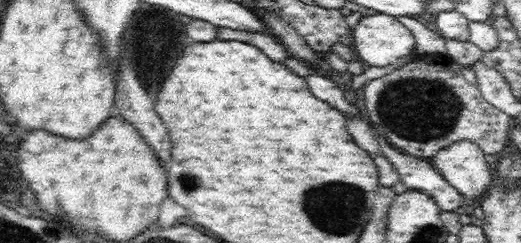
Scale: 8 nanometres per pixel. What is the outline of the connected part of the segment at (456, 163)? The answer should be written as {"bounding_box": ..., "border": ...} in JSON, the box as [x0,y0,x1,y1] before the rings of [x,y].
{"bounding_box":[433,139,492,200],"border":[[[461,139],[433,156],[440,174],[467,200],[482,196],[489,188],[492,166],[476,142]]]}

